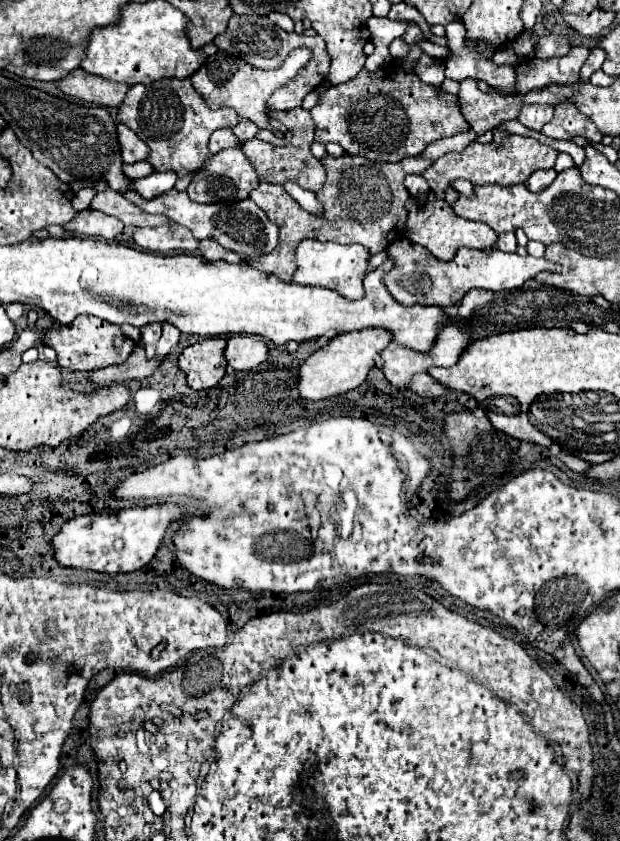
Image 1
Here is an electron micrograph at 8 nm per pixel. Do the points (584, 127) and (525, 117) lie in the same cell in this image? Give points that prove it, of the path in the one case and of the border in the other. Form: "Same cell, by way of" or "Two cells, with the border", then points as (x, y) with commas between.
Two cells, with the border (540, 132), (540, 130), (544, 127), (544, 124), (547, 124), (554, 117), (554, 107)

